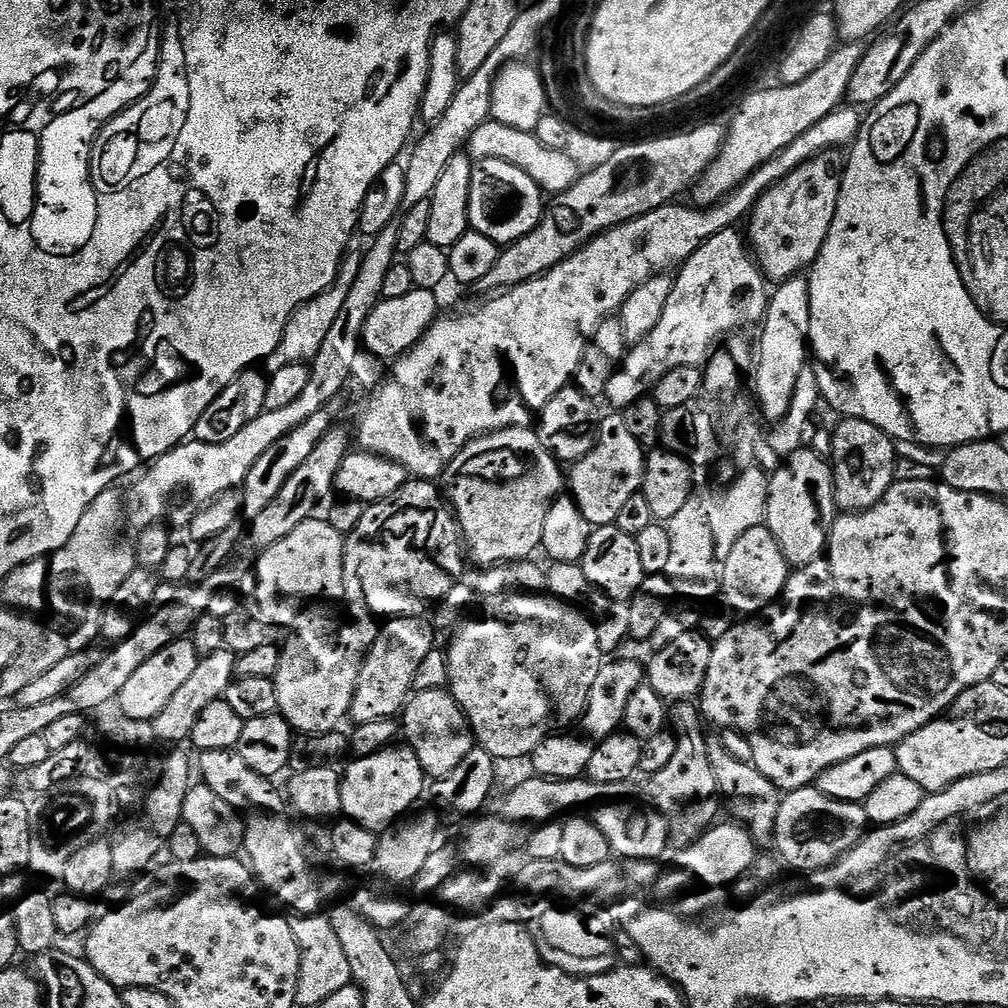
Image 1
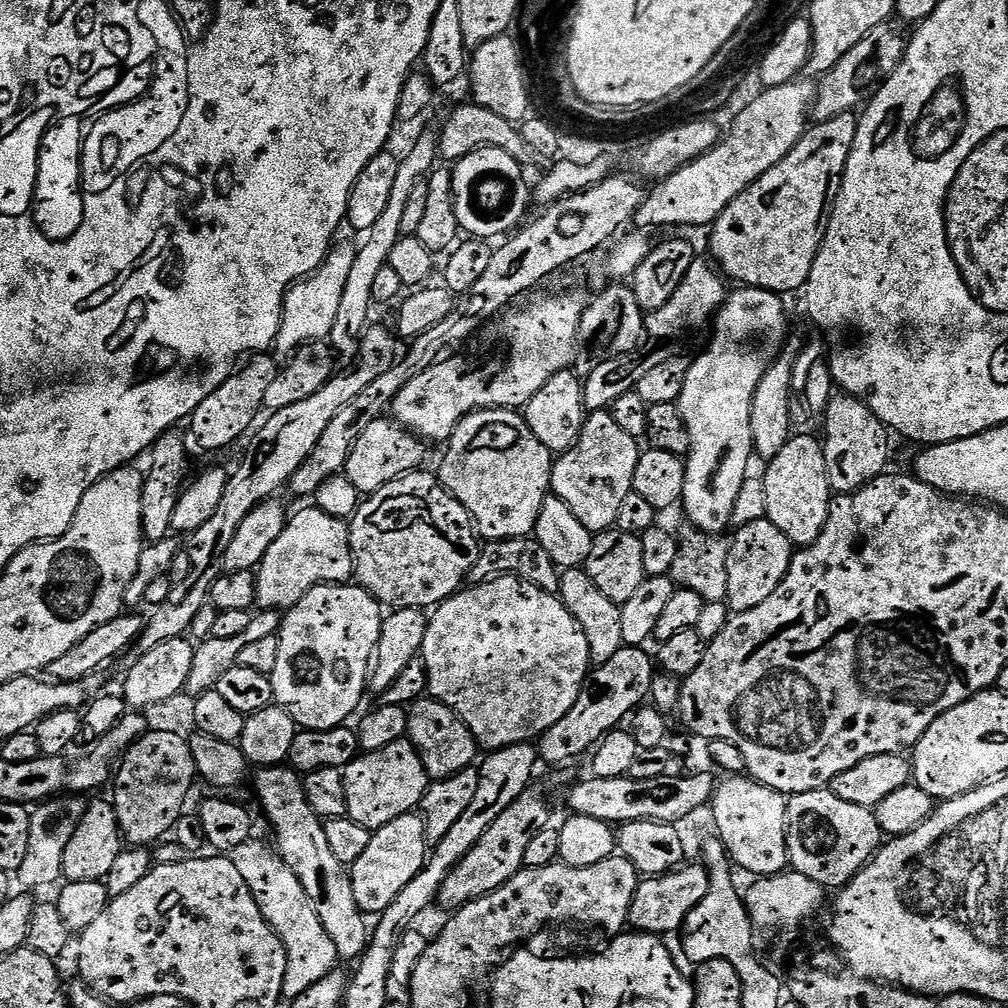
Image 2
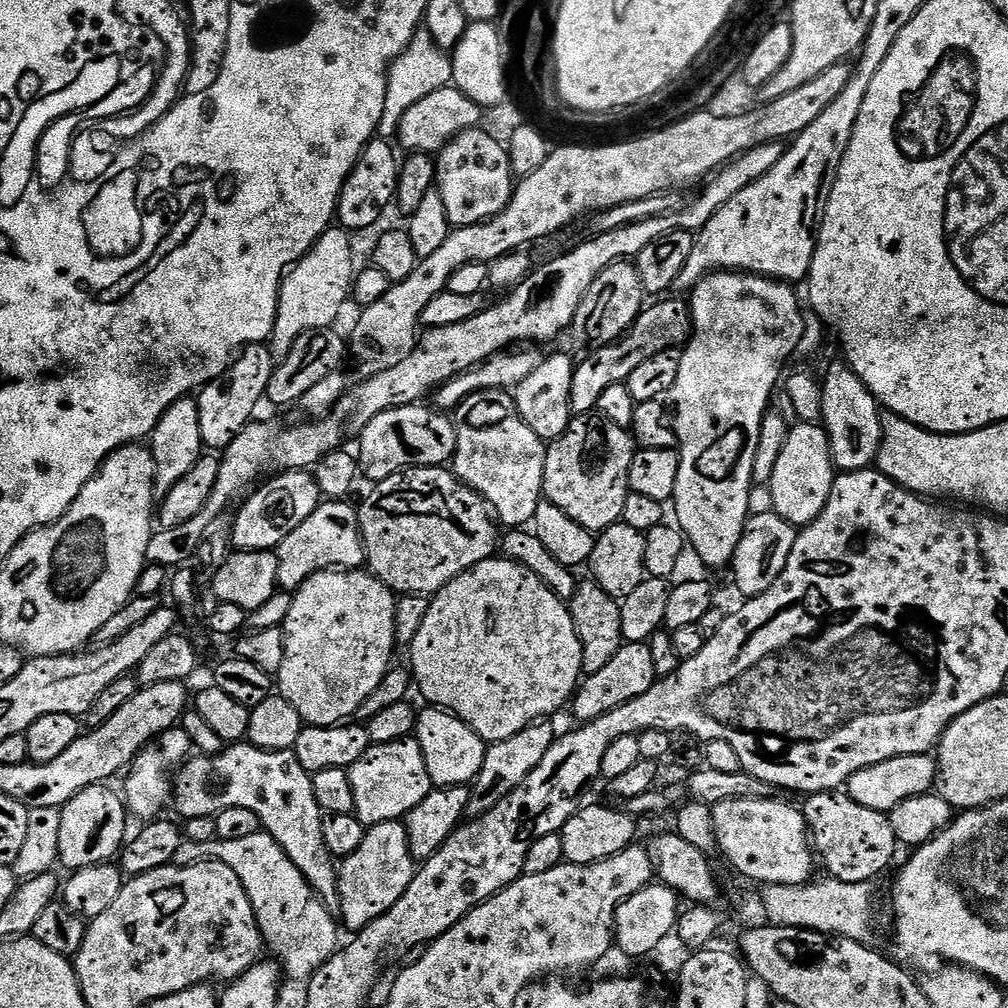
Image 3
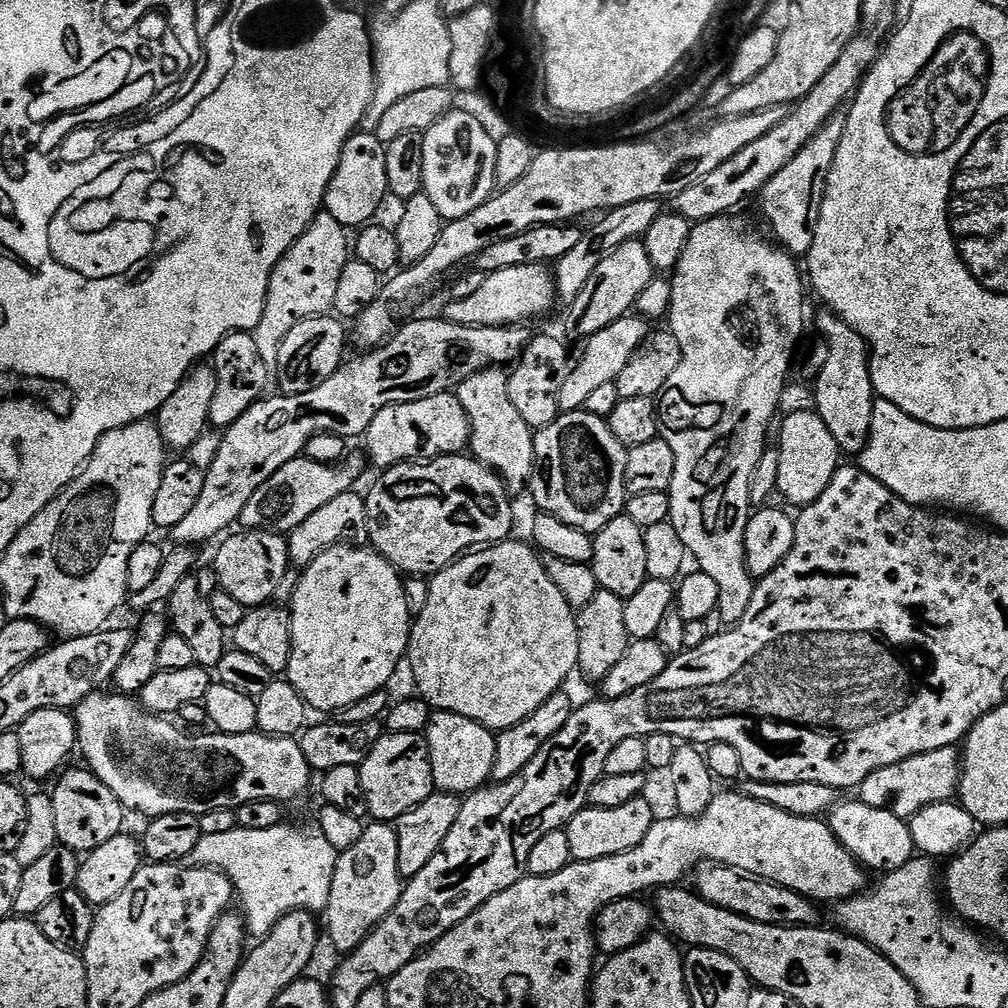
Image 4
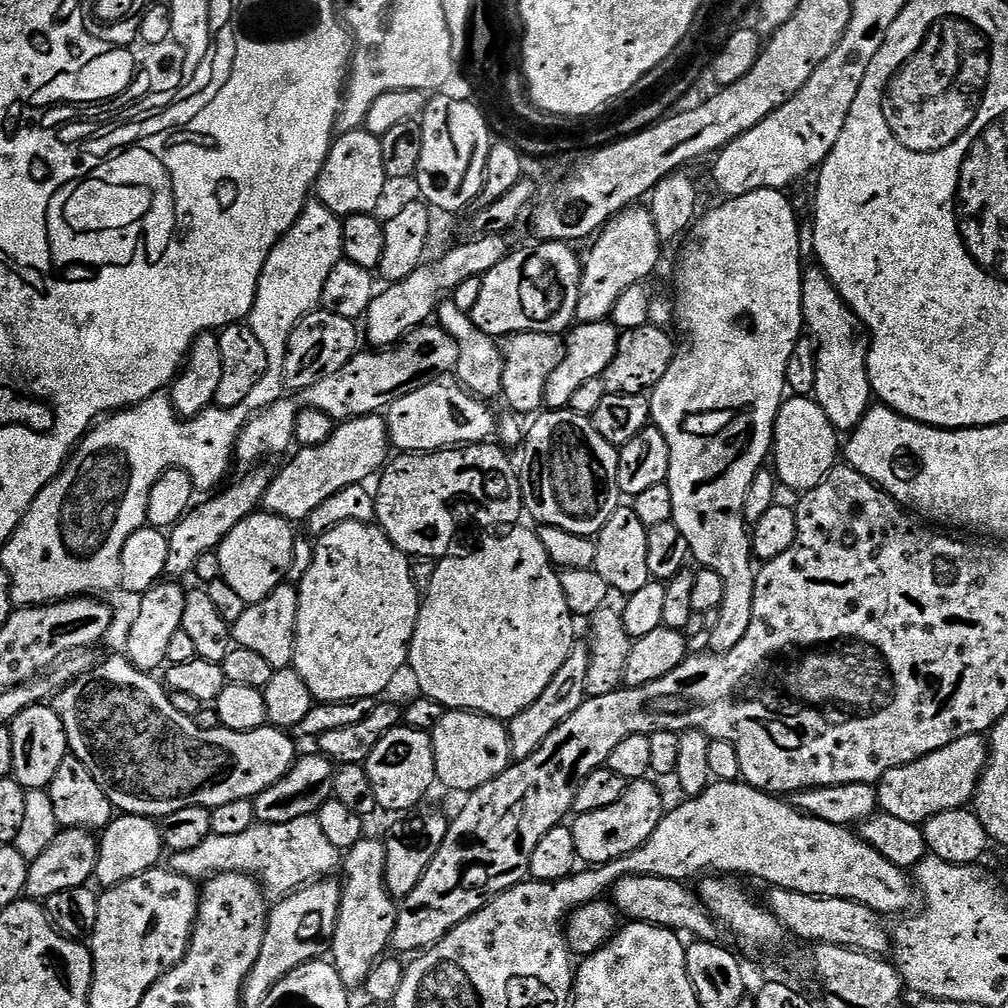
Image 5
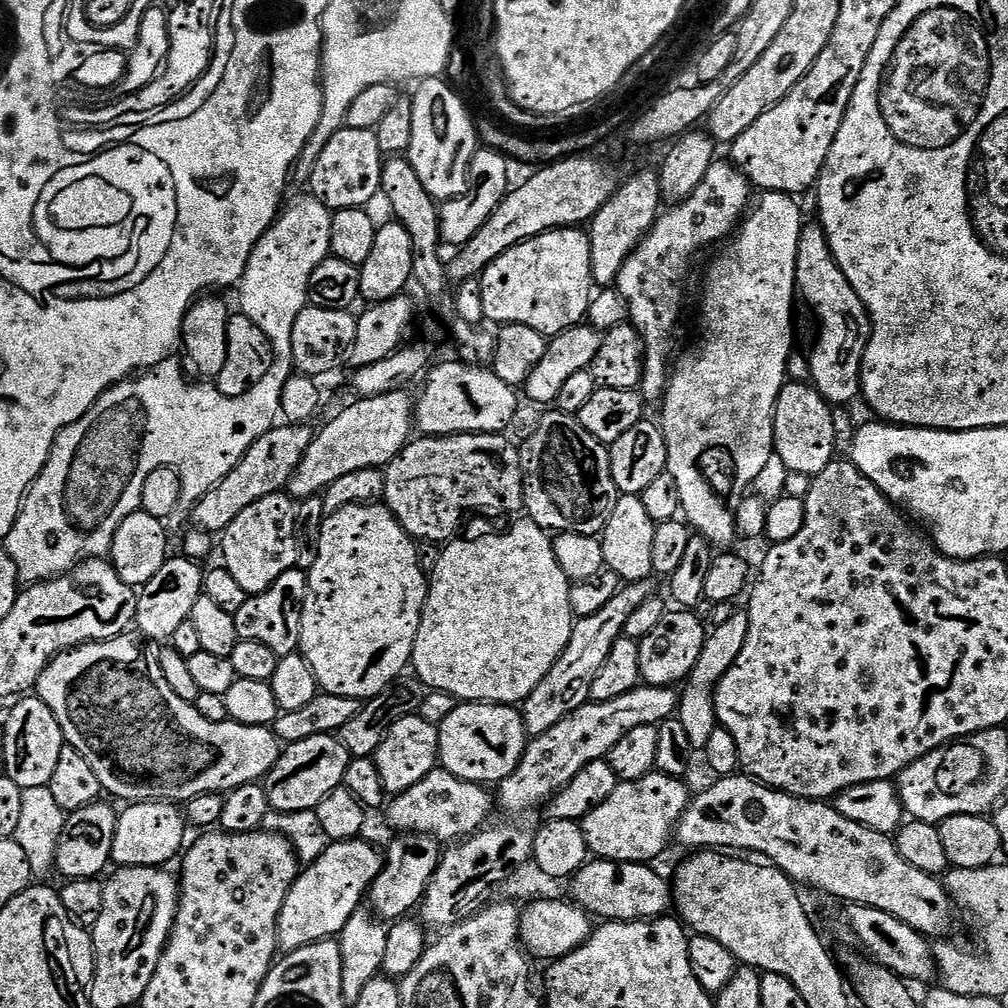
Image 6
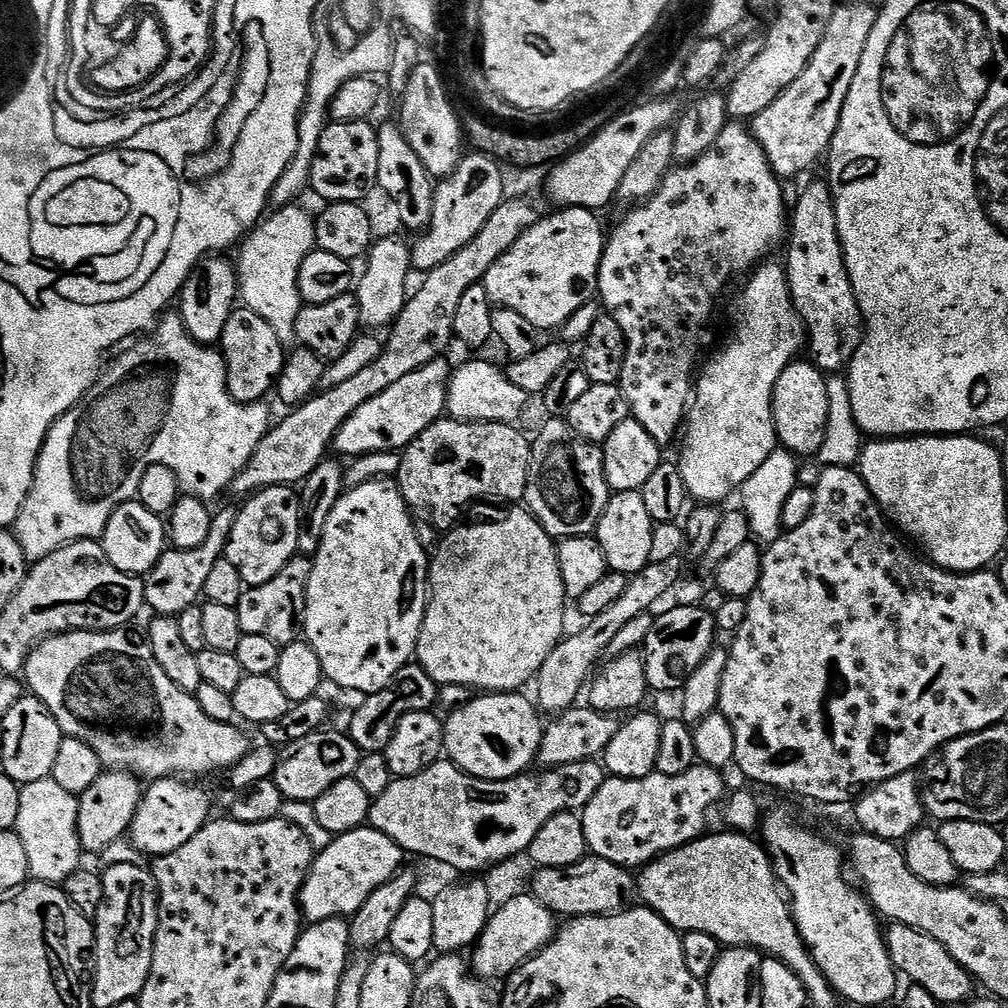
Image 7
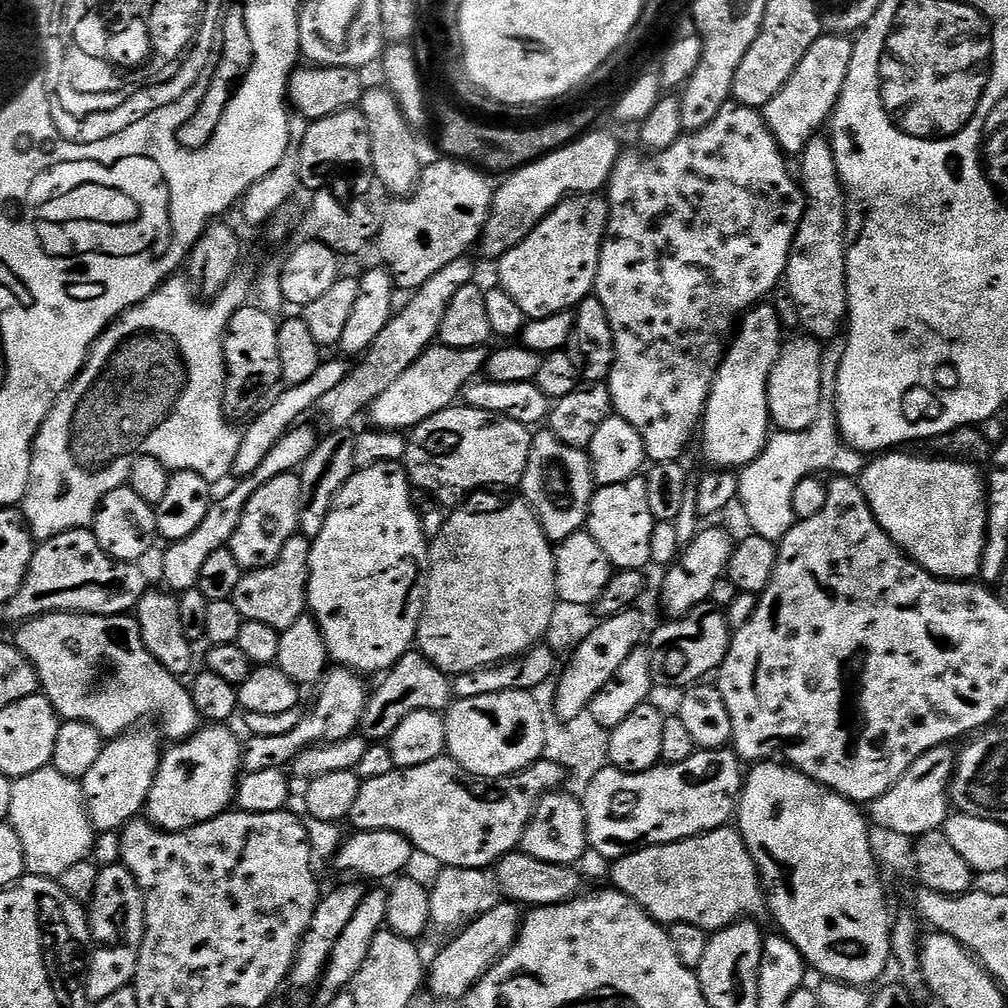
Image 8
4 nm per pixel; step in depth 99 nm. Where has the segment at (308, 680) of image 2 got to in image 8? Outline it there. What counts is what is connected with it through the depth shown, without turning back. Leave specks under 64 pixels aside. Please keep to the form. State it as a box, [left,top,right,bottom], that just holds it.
[308,462,429,674]

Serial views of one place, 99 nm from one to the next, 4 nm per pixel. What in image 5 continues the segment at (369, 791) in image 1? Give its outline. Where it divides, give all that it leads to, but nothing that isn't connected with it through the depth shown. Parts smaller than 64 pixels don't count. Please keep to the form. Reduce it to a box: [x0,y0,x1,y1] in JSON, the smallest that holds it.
[366,726,437,814]

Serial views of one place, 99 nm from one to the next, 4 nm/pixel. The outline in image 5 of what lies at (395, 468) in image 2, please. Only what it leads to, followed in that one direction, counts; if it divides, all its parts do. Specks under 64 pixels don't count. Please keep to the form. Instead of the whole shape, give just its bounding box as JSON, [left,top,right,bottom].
[387,378,498,454]

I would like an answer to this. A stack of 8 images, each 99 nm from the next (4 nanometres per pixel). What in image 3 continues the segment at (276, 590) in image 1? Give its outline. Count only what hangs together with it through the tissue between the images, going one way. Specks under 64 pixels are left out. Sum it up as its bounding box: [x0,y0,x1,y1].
[275,499,365,590]

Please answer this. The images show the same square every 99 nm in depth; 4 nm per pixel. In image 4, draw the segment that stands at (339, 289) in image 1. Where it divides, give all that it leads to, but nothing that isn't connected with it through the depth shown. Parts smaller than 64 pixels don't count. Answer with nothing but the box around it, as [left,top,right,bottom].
[252,211,350,370]

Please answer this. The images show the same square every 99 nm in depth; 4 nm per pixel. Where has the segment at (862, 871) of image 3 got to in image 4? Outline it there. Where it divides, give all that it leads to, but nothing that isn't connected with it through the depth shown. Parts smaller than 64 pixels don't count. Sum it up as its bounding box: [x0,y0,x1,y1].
[827,798,916,874]

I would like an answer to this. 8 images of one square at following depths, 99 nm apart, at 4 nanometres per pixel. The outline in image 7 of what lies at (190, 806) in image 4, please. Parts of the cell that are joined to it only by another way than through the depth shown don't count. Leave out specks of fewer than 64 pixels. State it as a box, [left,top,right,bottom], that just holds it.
[23,627,250,782]

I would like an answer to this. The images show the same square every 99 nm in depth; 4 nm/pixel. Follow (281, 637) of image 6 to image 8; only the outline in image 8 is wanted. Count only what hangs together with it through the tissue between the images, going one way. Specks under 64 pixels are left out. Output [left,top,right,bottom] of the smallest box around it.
[232,534,312,633]

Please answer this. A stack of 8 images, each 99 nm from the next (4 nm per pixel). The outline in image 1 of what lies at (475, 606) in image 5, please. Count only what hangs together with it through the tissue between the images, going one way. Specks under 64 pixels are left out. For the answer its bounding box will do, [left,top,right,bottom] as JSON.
[446,594,602,760]

